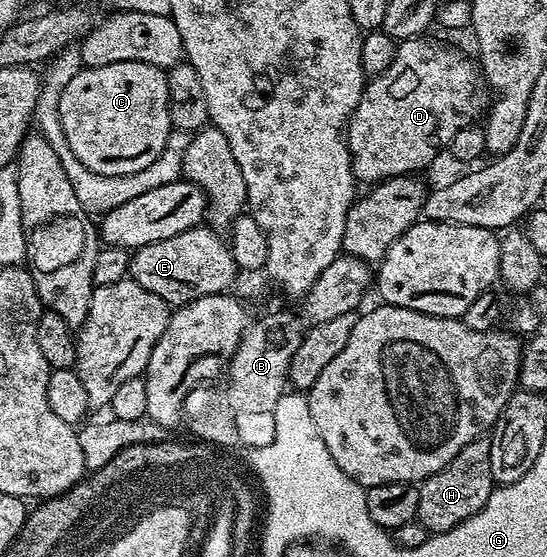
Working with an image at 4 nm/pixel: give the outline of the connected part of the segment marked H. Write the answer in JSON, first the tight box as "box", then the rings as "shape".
{"box":[417,434,496,533],"shape":[[[484,434],[478,436],[461,454],[457,454],[437,474],[419,484],[419,501],[417,502],[417,519],[427,527],[428,533],[448,532],[461,522],[465,522],[473,514],[477,514],[489,502],[489,494],[496,488],[491,473],[489,454],[491,453],[491,437]]]}

